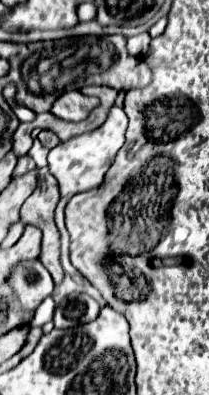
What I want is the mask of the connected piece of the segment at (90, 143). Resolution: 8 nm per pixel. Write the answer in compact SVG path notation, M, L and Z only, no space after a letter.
M112 107L106 121L88 133L76 135L68 141L58 143L50 155L48 155L48 167L50 173L56 177L58 185L60 185L60 195L62 197L72 197L76 193L88 191L92 187L98 187L106 175L106 171L110 169L118 149L124 145L124 131L128 125L128 117L120 107Z

